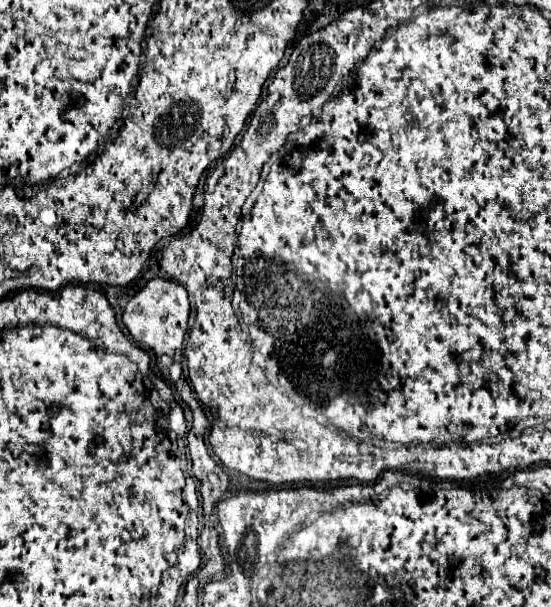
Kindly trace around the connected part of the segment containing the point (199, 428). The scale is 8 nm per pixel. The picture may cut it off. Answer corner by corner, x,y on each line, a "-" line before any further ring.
176,388
176,394
192,410
192,426
188,430
188,448
190,448
190,458
192,458
192,472
200,480
200,492
204,498
204,504
202,504
204,514
210,514
214,504
220,500
222,490
226,486
226,482
220,482
220,478
224,476
222,474
224,470
220,464
216,464
212,460
212,456
208,454
208,448
204,444
208,418
200,410
192,388

